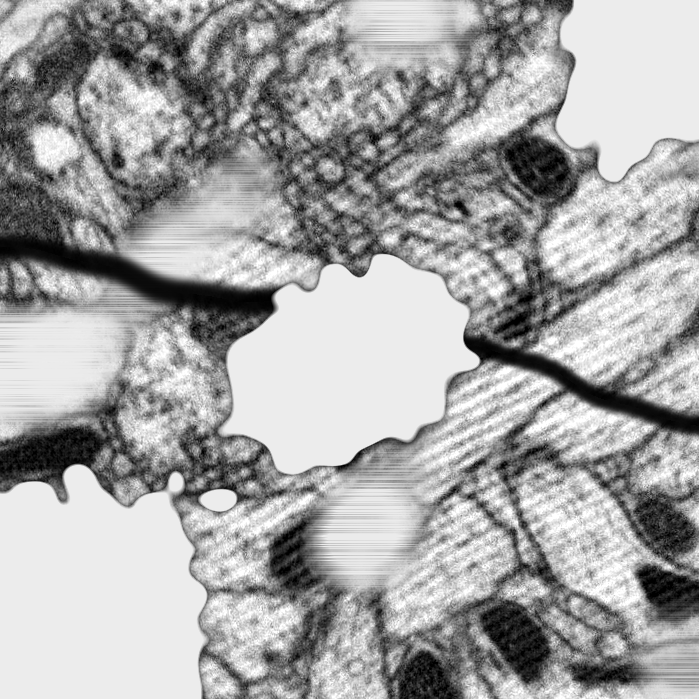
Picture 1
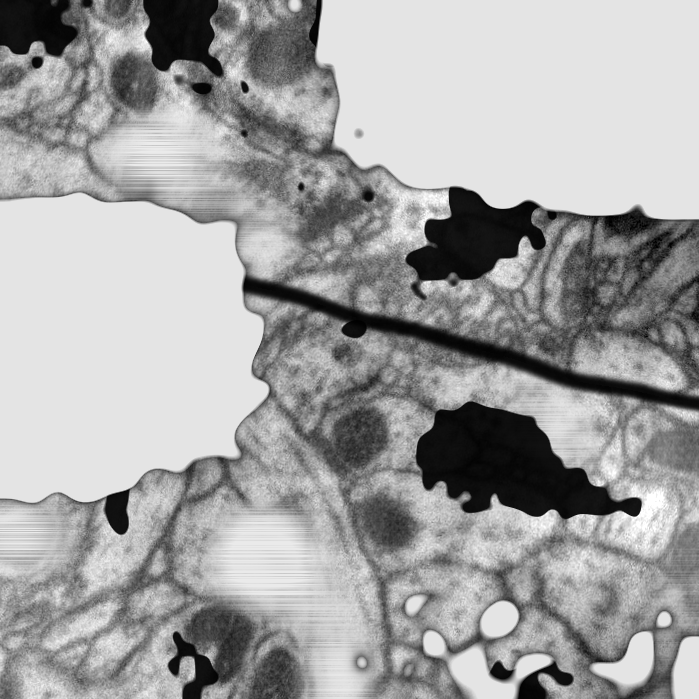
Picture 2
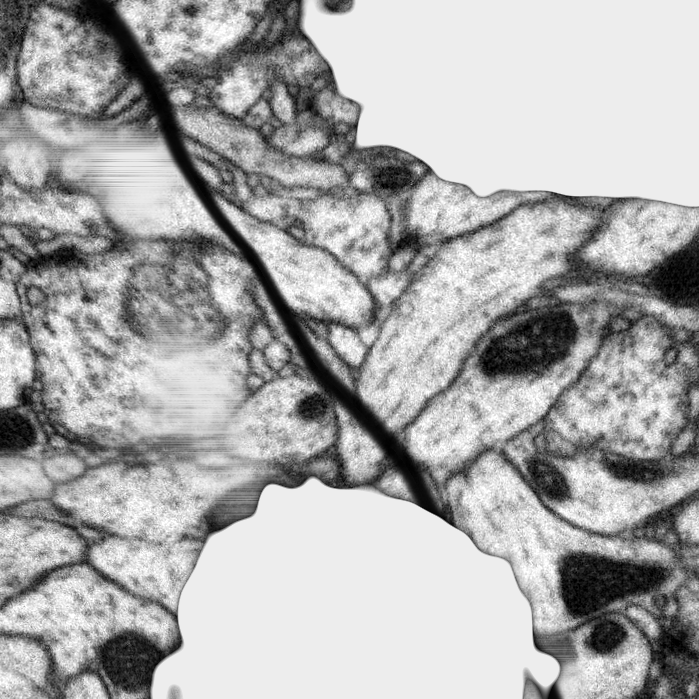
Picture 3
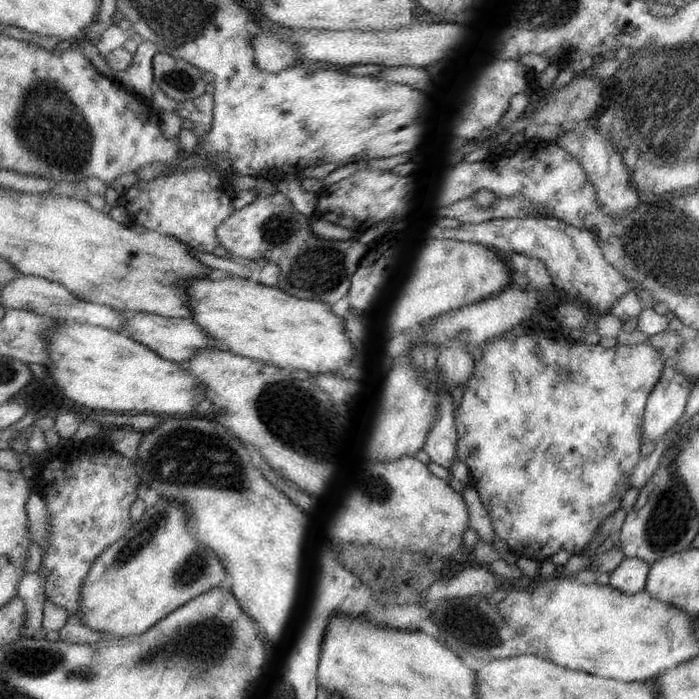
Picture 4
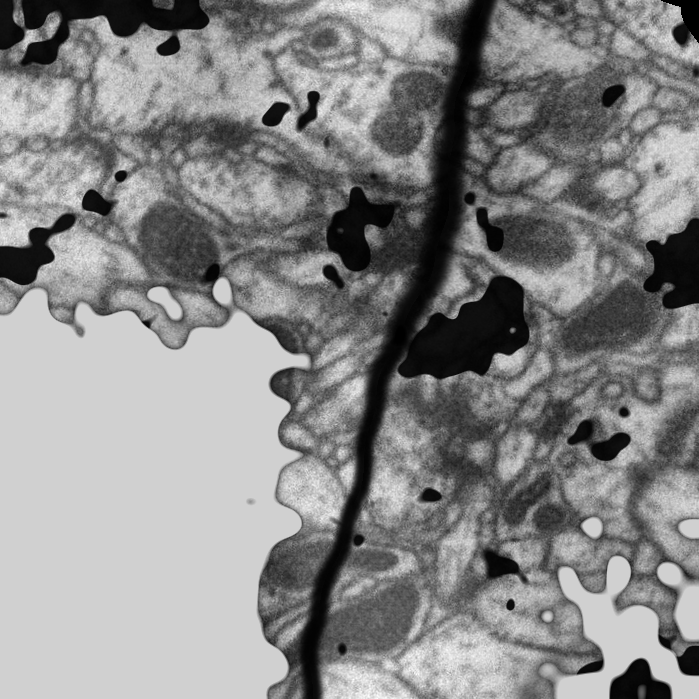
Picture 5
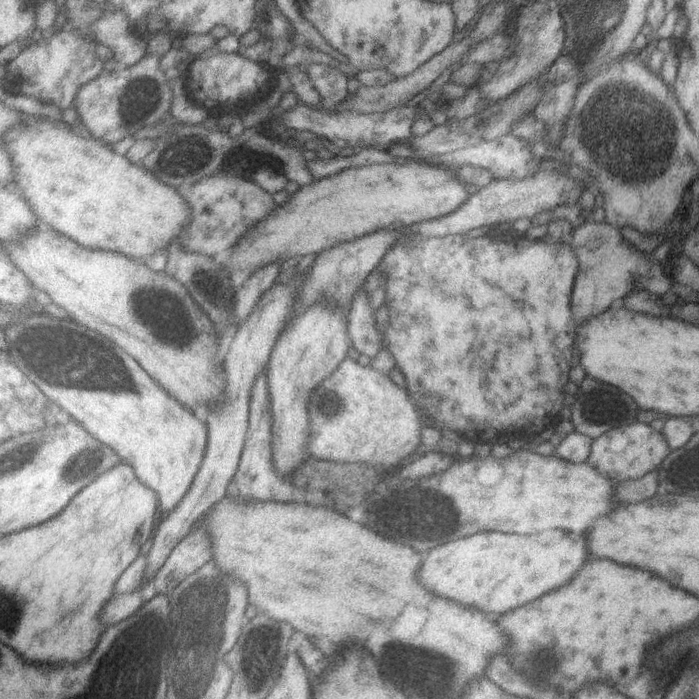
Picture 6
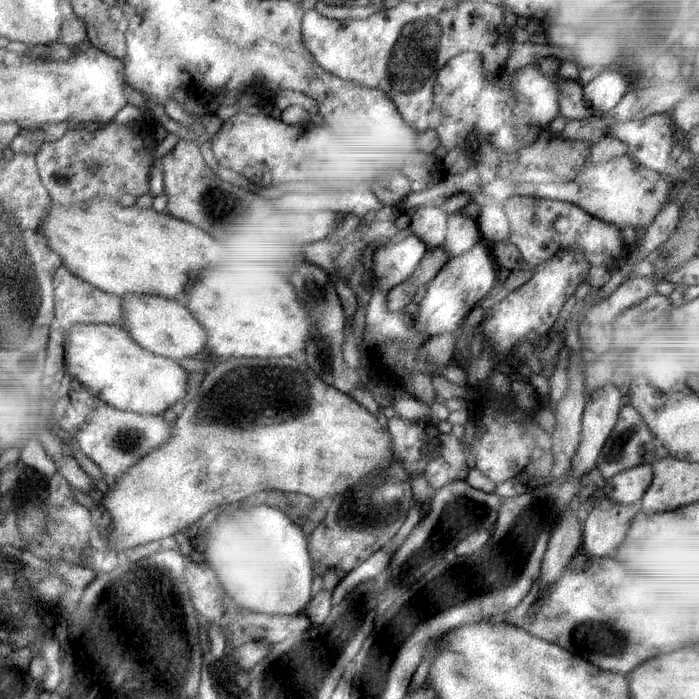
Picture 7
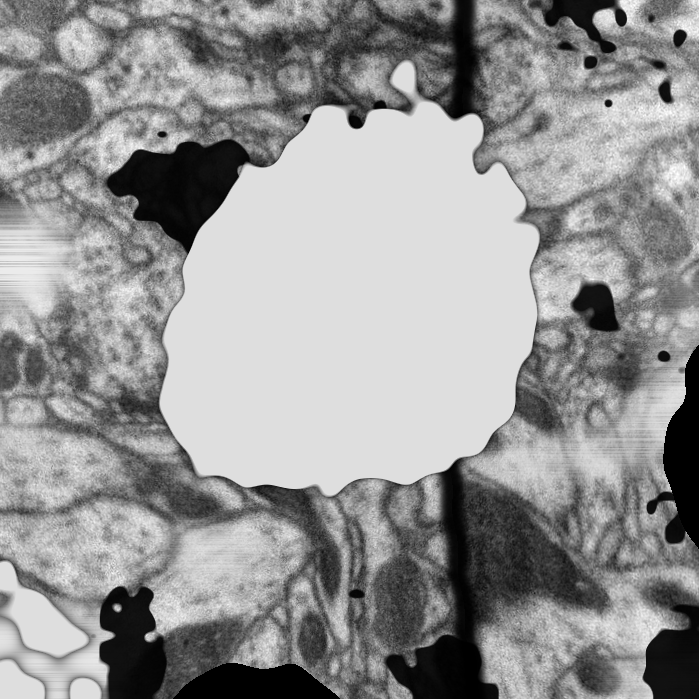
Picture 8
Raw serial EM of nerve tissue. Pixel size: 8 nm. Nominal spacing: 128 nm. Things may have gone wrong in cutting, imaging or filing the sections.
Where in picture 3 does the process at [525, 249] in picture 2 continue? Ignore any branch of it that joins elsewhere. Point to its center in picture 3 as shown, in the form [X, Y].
[173, 201]

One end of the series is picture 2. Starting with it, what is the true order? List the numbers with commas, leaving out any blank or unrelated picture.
2, 1, 3, 6, 4, 8, 5, 7

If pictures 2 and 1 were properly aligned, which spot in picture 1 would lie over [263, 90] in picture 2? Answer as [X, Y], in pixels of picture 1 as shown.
[403, 86]

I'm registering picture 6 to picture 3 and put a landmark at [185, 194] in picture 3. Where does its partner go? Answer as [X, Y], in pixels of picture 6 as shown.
[412, 182]

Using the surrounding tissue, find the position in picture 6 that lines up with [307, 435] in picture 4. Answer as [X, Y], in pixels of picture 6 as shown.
[168, 329]

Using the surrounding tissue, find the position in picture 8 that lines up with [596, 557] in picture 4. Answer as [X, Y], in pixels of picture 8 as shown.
[66, 400]

